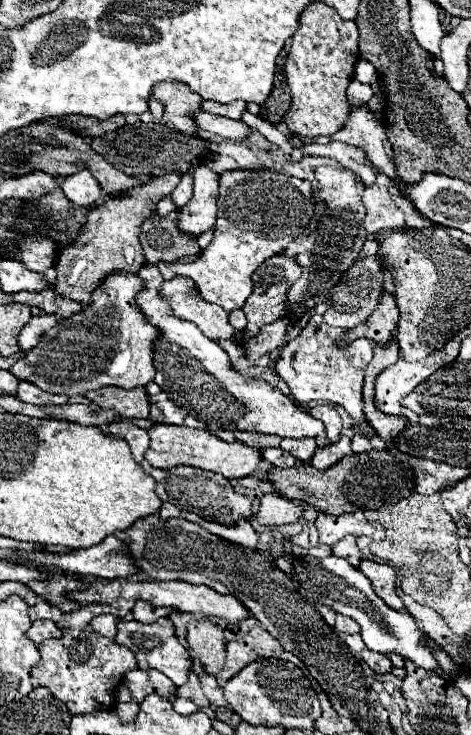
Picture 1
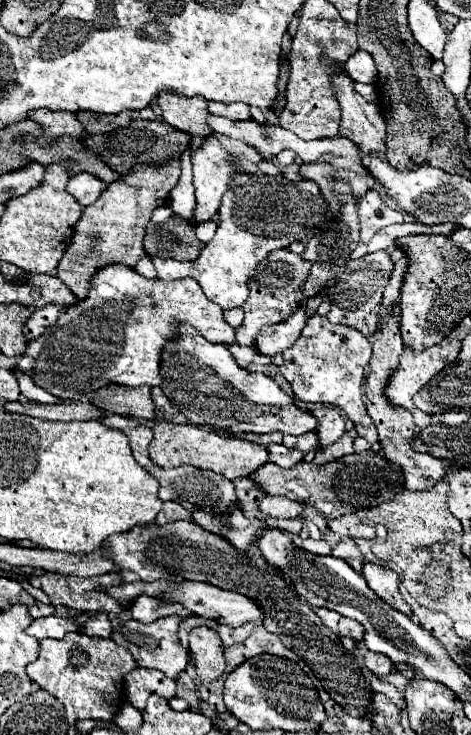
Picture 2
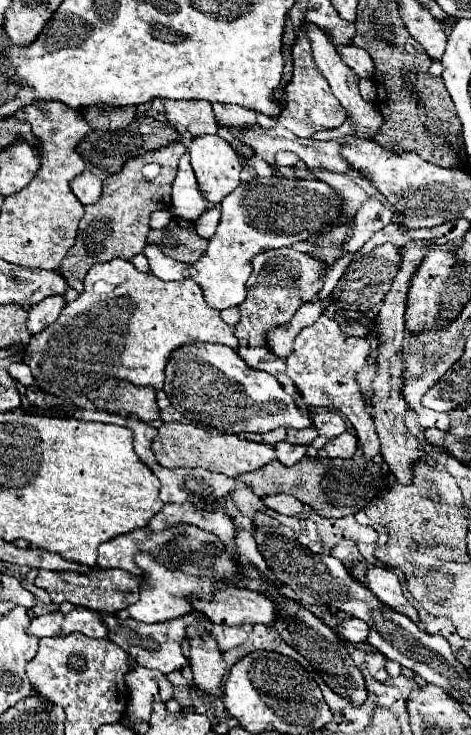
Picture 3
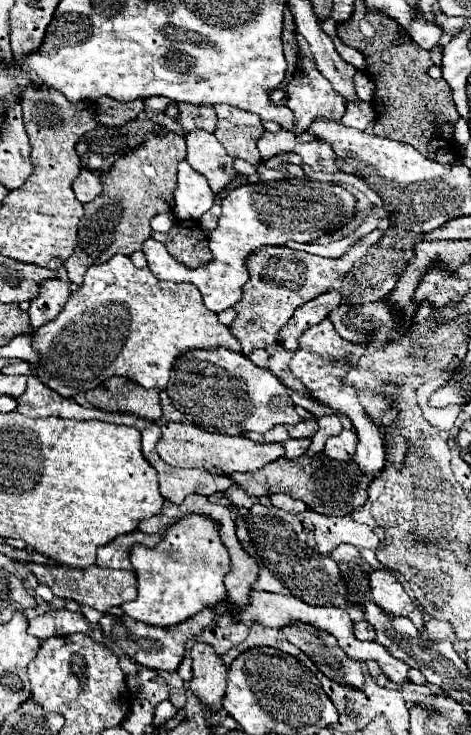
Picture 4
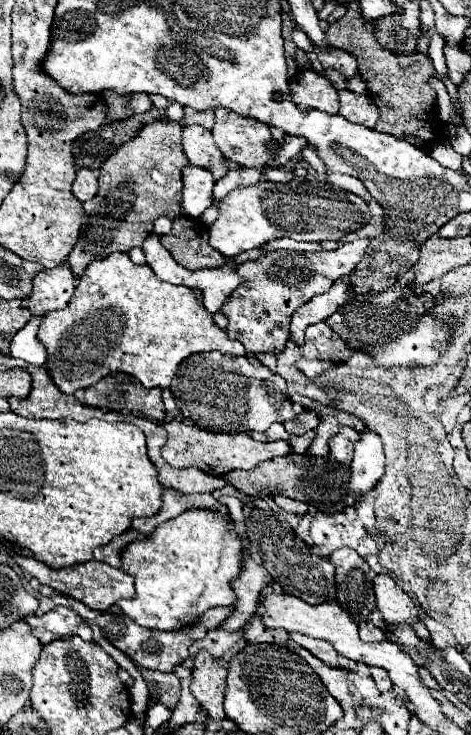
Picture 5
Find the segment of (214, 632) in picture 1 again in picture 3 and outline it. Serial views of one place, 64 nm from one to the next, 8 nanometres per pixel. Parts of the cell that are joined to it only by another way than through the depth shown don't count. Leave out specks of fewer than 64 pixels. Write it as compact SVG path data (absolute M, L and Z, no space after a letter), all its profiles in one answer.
M194 636L190 640L190 666L194 672L194 688L216 700L224 682L226 664L214 638Z

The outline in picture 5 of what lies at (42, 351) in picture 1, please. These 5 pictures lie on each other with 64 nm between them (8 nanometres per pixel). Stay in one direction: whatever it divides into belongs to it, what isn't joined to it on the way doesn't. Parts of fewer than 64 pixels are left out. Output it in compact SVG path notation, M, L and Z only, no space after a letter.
M112 252L102 260L88 264L84 274L78 278L72 300L62 310L52 310L44 316L40 324L38 338L48 350L48 370L58 388L66 394L84 390L98 382L110 372L126 372L138 378L146 388L168 388L180 362L192 354L218 350L230 356L244 356L244 346L228 340L226 330L218 328L212 320L212 314L192 296L190 288L174 286L164 280L158 280L148 264L134 264L124 252Z

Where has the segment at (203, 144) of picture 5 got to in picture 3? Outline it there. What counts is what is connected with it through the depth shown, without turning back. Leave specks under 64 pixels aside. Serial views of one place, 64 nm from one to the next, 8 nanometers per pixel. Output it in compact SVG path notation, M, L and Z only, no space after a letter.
M198 136L190 144L190 164L212 206L240 184L240 156L220 136Z

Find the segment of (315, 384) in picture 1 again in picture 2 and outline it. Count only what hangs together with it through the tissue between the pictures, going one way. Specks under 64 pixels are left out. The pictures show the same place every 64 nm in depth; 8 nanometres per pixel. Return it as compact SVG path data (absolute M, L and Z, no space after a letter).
M314 314L304 326L294 346L288 348L288 352L284 352L282 356L284 364L280 366L280 372L292 384L294 396L298 400L308 404L332 404L342 408L344 414L354 422L360 438L364 438L370 446L378 442L376 428L366 412L362 392L364 368L372 356L372 346L366 336L362 336L356 328L332 324L326 316Z

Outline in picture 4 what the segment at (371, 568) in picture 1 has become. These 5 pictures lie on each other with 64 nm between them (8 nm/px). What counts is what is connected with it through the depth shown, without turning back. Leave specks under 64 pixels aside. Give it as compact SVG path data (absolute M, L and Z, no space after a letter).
M376 570L370 574L370 592L376 604L388 614L388 616L408 616L412 624L418 628L418 632L424 632L424 620L418 606L414 606L412 598L404 592L402 584L390 574L388 570Z

